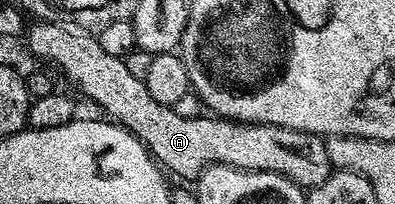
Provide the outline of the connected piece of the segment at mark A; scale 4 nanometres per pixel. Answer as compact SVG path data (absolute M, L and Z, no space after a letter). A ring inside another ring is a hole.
M38 21L31 29L29 26L25 30L25 41L32 56L55 65L88 100L95 101L106 112L103 114L109 120L139 137L163 170L171 169L178 177L194 179L206 166L217 164L231 165L237 169L266 169L269 173L284 175L303 187L313 187L324 183L324 179L328 179L331 175L332 166L328 159L326 142L318 134L305 133L299 129L285 129L279 125L248 125L213 115L201 115L196 118L176 115L176 111L171 109L171 106L156 103L156 99L148 95L145 80L133 76L125 67L123 58L108 55L108 51L100 47L97 36L75 31L64 25L56 25L53 21Z

